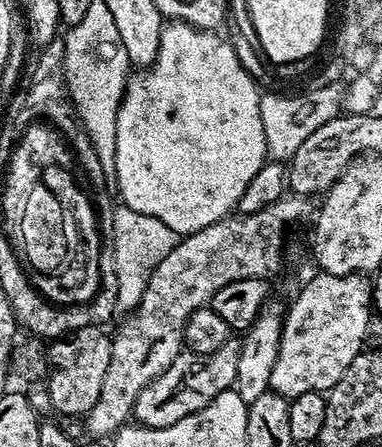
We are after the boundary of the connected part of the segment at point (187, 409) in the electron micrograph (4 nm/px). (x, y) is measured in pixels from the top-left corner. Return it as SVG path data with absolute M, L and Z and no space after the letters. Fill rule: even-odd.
M231 335L217 350L209 354L196 354L189 351L181 351L162 371L162 375L142 388L133 405L133 418L140 421L139 424L146 429L170 427L178 423L178 419L186 419L186 415L194 415L202 411L222 391L233 388L238 375L239 351L242 341L239 336Z

